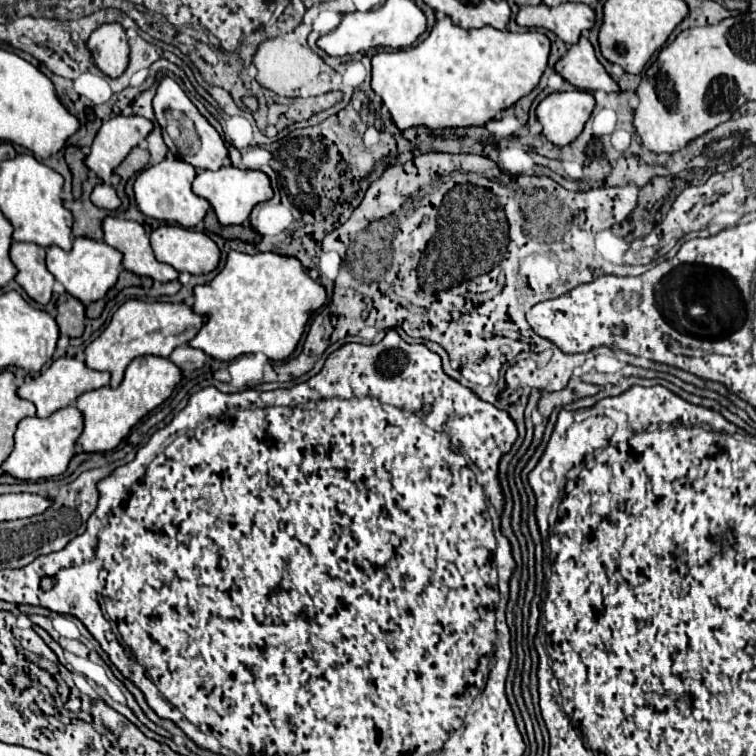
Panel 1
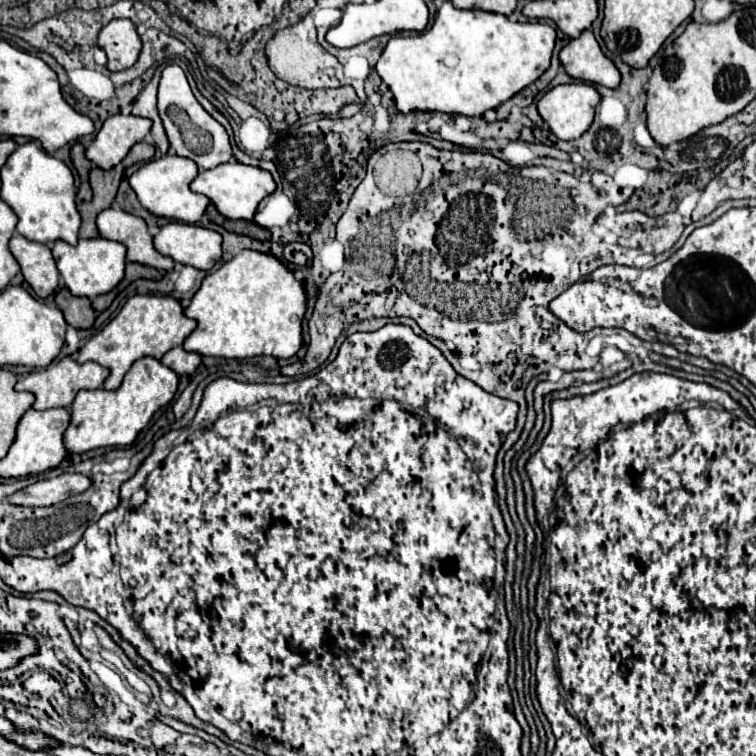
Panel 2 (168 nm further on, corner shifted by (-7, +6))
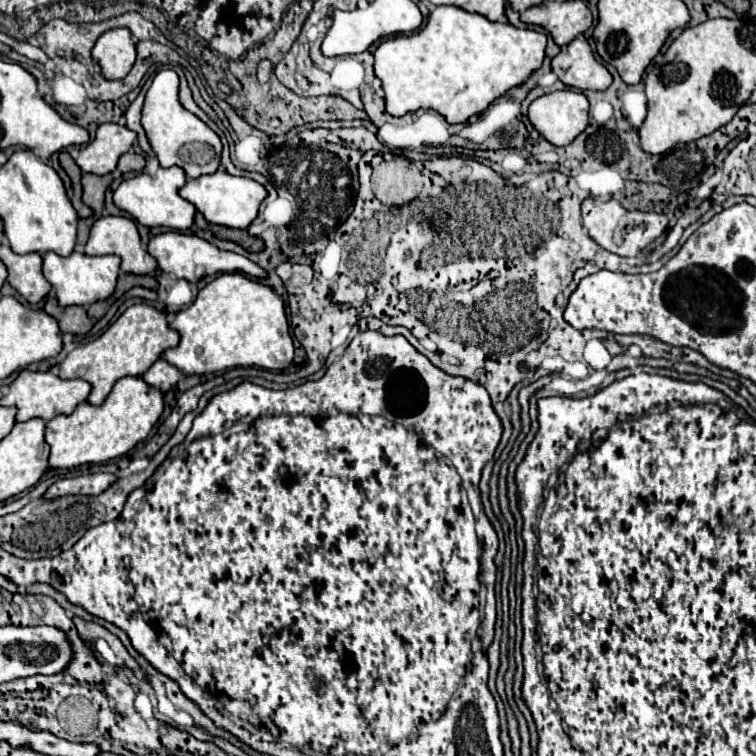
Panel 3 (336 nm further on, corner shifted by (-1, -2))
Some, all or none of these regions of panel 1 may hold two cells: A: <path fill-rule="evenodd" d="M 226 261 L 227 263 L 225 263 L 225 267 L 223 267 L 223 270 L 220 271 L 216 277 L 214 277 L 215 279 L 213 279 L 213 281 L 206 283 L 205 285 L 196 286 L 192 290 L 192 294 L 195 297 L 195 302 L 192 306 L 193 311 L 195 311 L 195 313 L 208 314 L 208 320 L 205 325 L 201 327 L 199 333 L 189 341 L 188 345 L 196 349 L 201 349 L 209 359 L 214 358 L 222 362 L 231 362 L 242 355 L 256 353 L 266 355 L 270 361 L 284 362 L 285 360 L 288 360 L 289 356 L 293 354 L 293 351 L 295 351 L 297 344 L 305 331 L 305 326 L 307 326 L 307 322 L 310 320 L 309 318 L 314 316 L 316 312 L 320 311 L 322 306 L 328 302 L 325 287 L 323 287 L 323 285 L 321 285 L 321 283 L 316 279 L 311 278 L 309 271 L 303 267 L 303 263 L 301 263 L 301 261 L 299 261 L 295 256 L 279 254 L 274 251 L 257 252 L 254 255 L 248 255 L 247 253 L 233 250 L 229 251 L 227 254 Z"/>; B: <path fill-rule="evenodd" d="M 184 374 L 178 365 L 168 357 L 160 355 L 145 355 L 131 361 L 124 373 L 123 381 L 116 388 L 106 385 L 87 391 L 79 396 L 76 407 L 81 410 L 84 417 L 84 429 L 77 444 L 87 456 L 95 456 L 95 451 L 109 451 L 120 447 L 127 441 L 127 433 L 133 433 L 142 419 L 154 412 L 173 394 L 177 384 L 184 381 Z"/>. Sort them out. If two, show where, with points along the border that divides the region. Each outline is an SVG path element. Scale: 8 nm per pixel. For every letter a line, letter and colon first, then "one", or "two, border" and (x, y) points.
A: one
B: one

